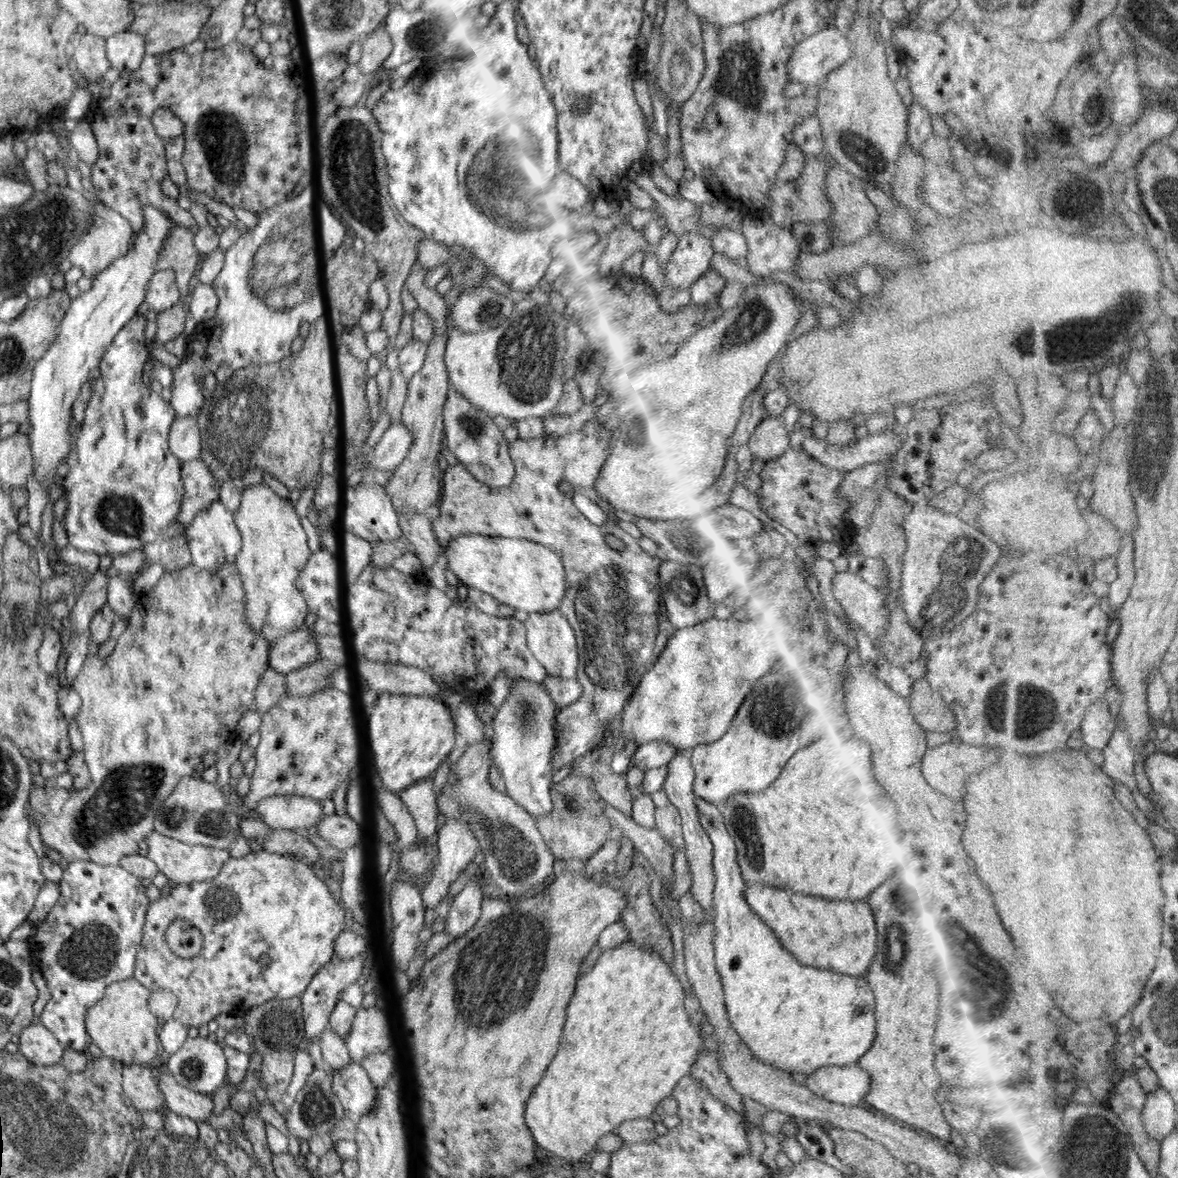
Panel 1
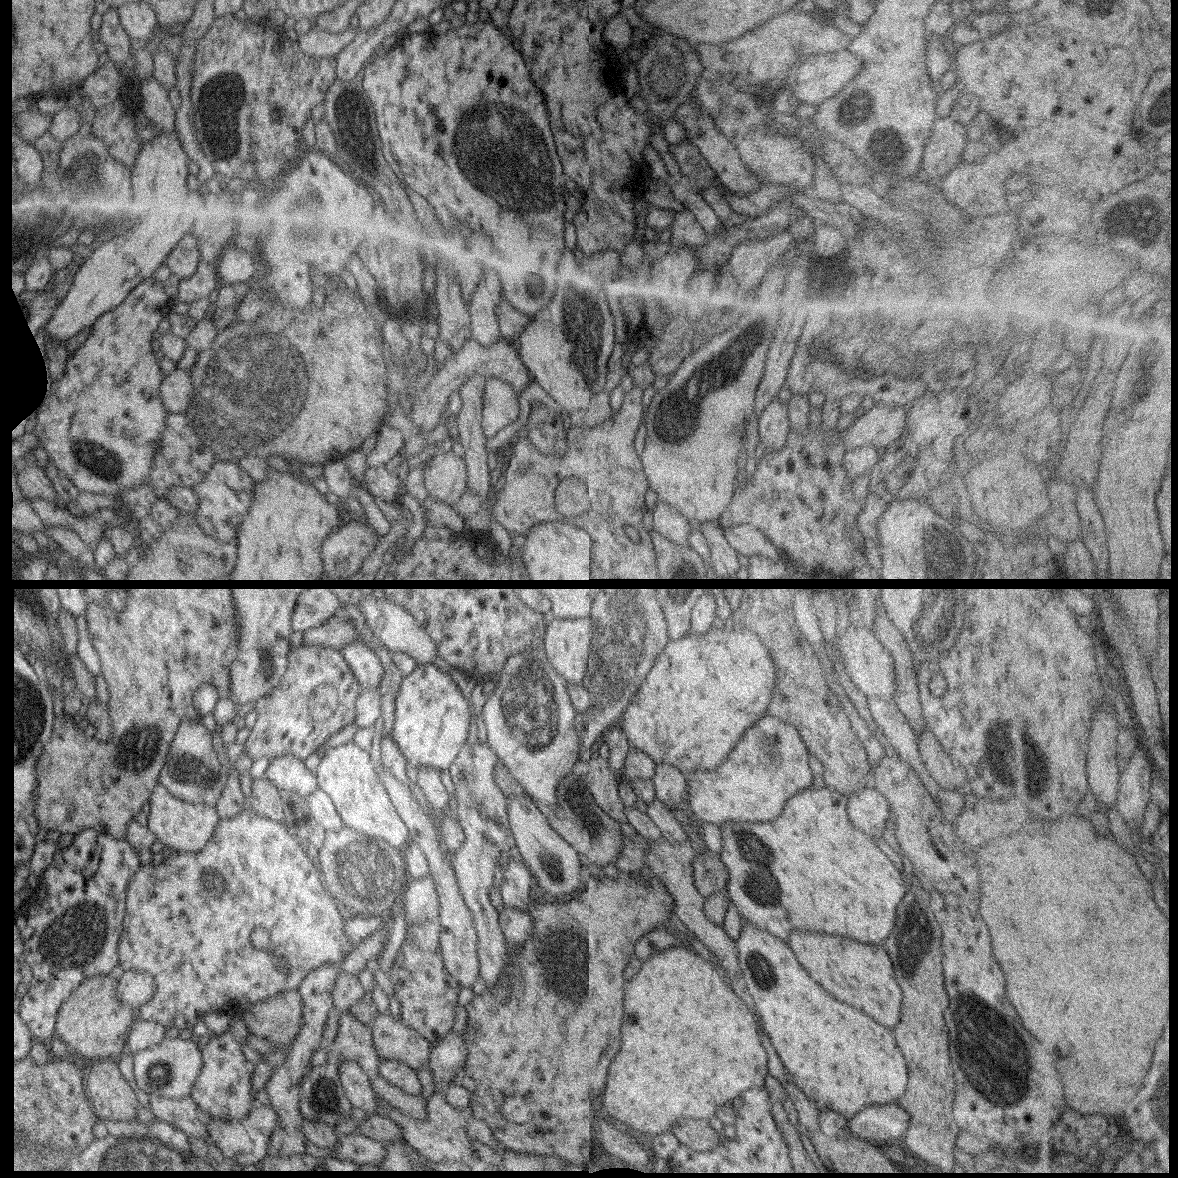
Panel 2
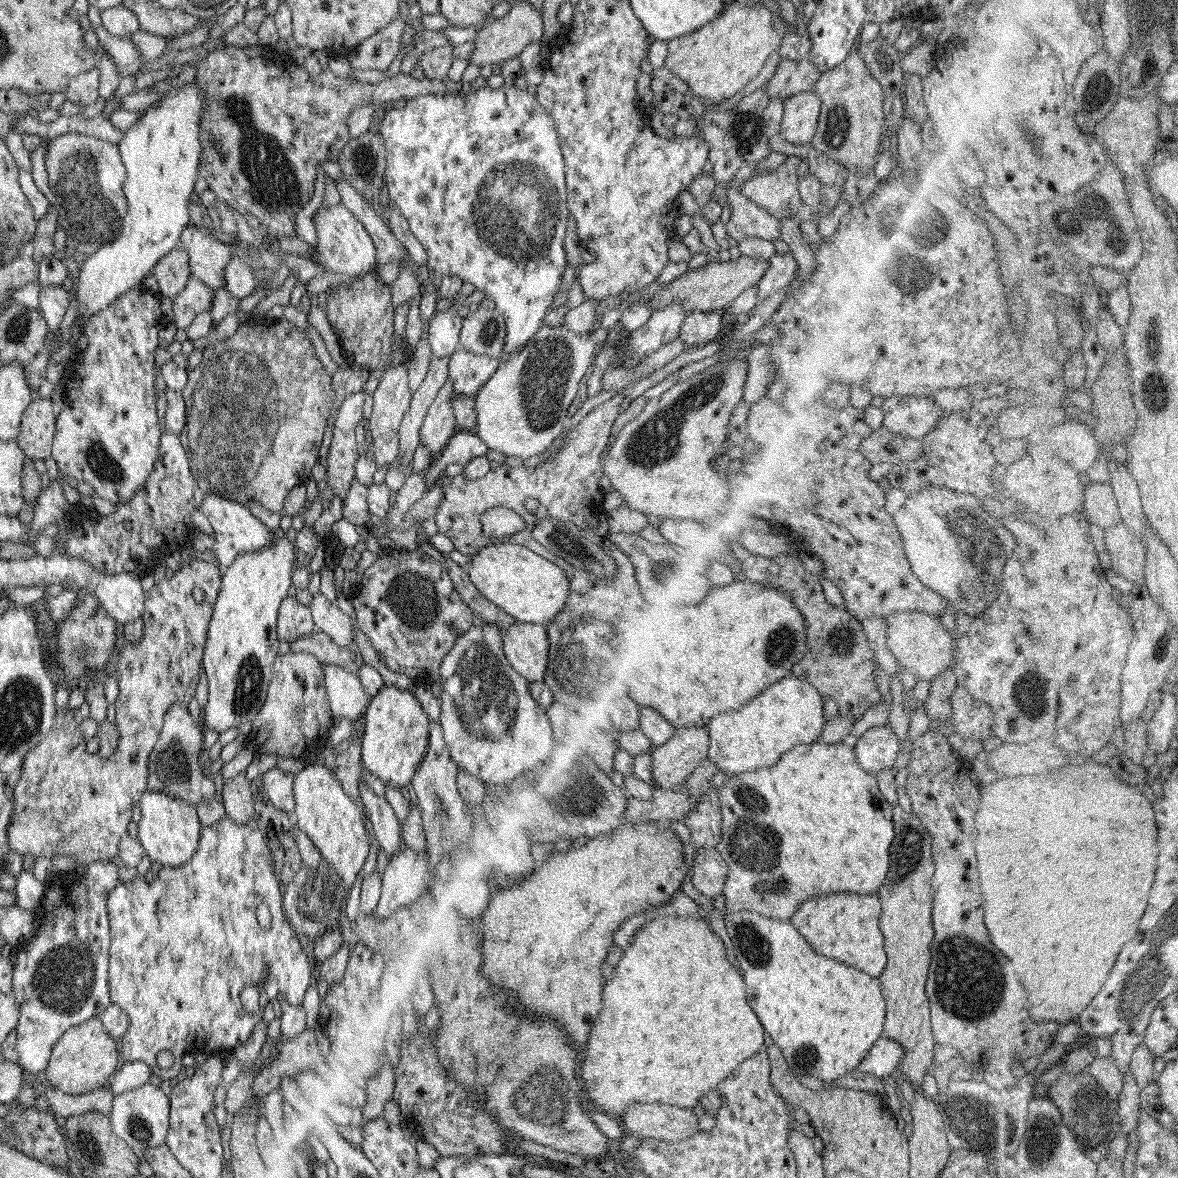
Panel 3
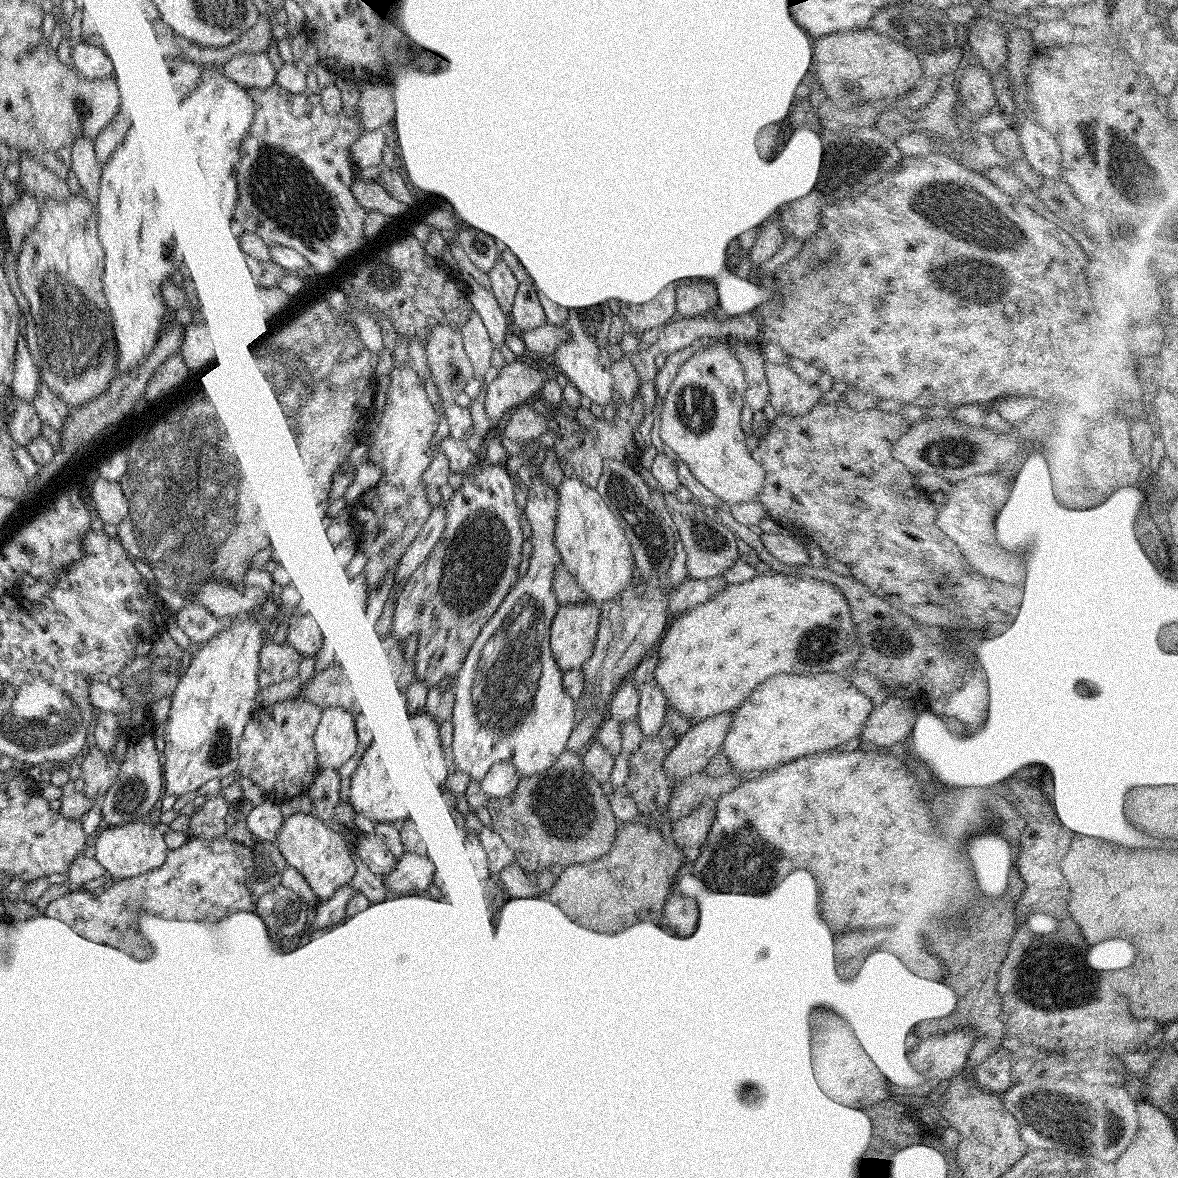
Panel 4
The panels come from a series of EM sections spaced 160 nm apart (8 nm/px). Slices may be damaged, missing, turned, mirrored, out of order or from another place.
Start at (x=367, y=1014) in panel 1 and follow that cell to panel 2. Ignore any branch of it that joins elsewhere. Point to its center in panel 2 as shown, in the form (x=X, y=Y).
(x=395, y=1041)

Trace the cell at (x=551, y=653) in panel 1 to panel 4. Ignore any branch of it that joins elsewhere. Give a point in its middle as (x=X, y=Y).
(x=574, y=634)

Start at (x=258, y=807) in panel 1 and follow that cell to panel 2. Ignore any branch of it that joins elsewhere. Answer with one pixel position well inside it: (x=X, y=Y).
(x=288, y=773)

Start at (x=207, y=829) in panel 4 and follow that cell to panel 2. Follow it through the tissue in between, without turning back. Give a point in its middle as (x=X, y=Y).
(x=264, y=798)

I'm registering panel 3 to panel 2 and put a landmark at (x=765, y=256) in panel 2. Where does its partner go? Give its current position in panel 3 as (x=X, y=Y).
(x=771, y=287)

